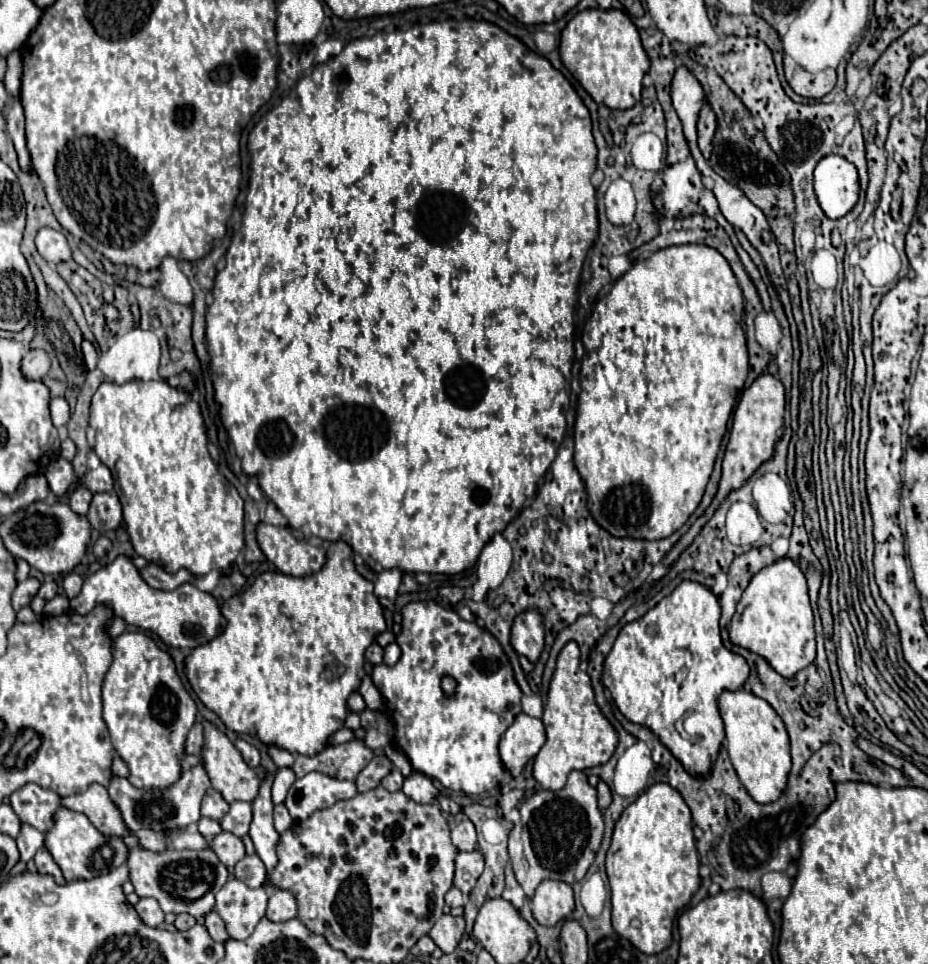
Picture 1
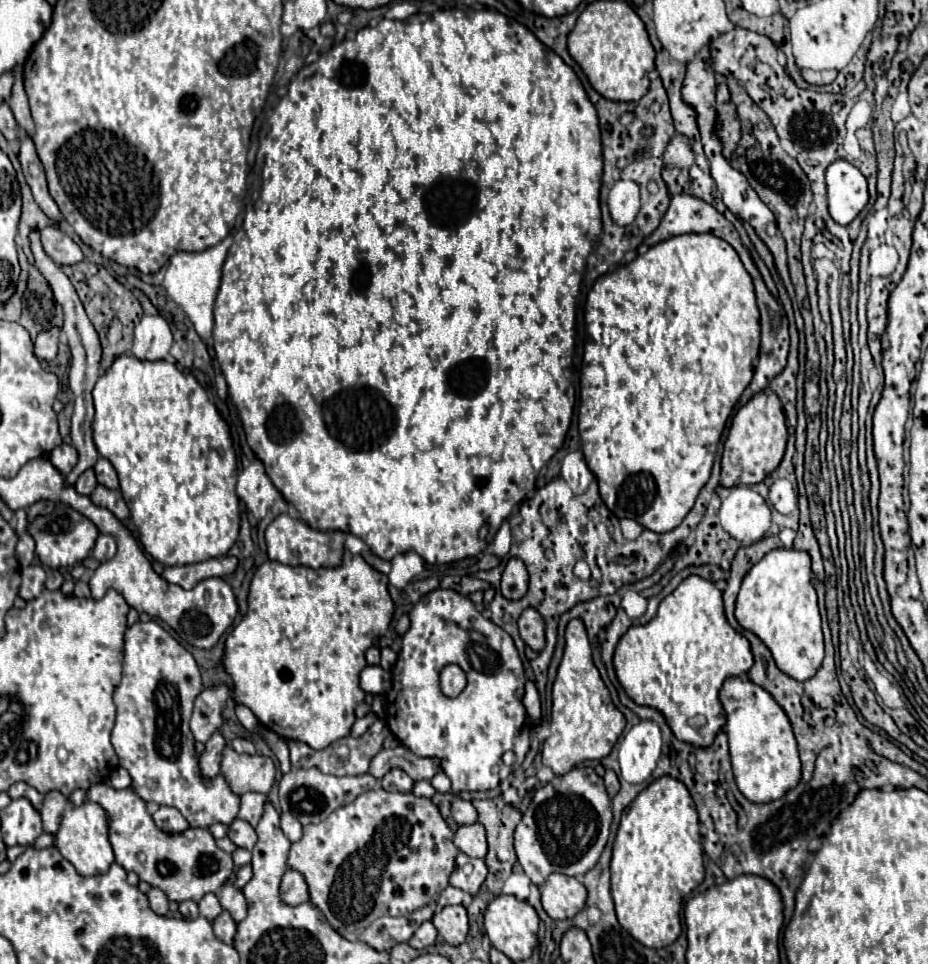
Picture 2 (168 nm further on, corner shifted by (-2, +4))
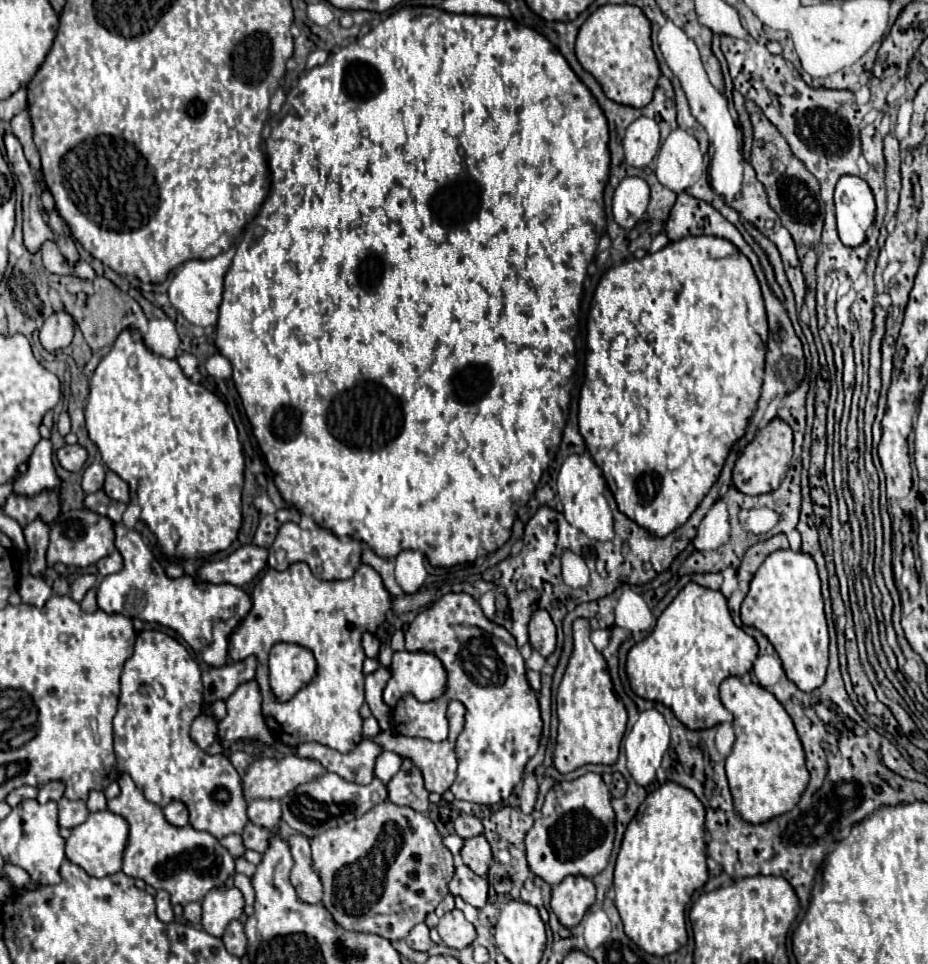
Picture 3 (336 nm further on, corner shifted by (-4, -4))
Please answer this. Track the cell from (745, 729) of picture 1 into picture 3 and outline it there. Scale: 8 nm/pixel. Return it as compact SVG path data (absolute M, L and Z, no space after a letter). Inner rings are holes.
M729 677L721 683L721 703L735 717L735 743L725 769L737 813L747 823L763 823L791 811L809 783L805 753L791 717L775 695L761 685L745 685L739 677Z

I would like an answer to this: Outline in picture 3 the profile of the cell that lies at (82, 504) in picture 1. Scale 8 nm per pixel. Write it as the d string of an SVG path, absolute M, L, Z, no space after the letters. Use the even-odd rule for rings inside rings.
M97 463L89 465L89 467L85 469L82 477L81 485L83 491L87 493L87 495L99 491L101 487L103 487L103 479L105 479L105 471L101 469L101 465L97 465Z

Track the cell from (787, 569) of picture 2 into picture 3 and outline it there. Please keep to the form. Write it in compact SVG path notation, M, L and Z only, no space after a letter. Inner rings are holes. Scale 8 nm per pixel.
M781 549L771 553L751 579L751 587L741 605L741 621L747 627L759 629L775 647L785 675L801 691L809 693L825 681L829 633L823 613L821 583L817 565L805 553Z

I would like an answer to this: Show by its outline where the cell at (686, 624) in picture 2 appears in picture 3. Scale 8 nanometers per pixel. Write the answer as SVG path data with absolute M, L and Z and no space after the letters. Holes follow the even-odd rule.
M687 583L687 585L679 591L679 595L669 603L669 607L659 615L655 629L653 629L643 641L639 641L637 645L631 647L631 651L627 653L625 671L627 671L627 677L629 677L631 689L633 689L633 693L635 693L637 697L647 699L647 701L655 701L655 703L661 703L661 705L669 707L669 709L673 711L673 715L675 715L685 727L689 727L689 729L693 729L693 731L701 731L701 729L711 729L711 727L715 727L715 725L719 725L719 723L723 723L723 721L733 721L733 715L731 715L731 713L723 707L723 703L719 701L719 685L721 685L727 677L743 677L743 675L747 675L747 673L753 669L753 661L757 659L757 651L759 651L759 647L757 647L755 639L749 637L743 629L739 629L739 627L733 623L731 613L729 613L729 609L727 609L727 599L721 595L721 591L705 589L705 587L697 585L697 583Z

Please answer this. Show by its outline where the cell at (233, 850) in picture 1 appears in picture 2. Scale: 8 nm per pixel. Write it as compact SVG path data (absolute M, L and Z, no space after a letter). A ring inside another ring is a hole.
M235 819L231 825L229 825L229 835L227 835L237 847L243 847L243 849L253 849L253 845L257 843L257 833L255 829L243 821L243 819Z

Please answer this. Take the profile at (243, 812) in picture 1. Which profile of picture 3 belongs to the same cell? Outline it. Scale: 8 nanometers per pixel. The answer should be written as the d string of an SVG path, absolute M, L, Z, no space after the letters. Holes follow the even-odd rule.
M253 799L247 807L247 817L257 827L273 829L281 819L281 805L275 799Z

